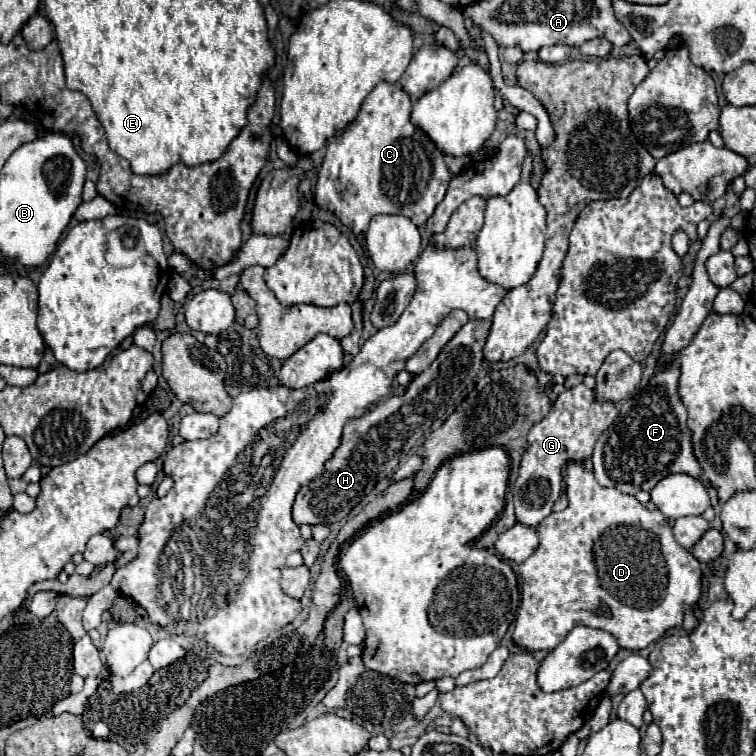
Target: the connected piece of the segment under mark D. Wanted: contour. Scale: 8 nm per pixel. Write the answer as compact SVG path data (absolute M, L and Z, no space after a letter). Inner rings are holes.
M568 462L566 464L566 470L564 470L564 484L566 484L566 498L568 498L568 506L562 510L562 512L552 512L548 518L544 518L540 524L538 524L538 538L540 538L540 544L538 548L534 550L534 554L524 560L518 568L518 574L522 578L522 588L520 588L520 608L518 608L518 614L516 614L516 626L514 626L514 634L512 634L512 640L516 646L520 646L522 650L528 650L528 652L538 652L538 650L554 650L564 638L566 634L574 628L574 626L590 626L590 628L600 628L600 630L606 630L610 632L620 648L628 648L628 650L642 650L646 648L648 644L652 644L654 640L658 640L660 636L666 634L666 630L670 628L676 628L682 624L684 620L684 612L694 606L700 596L702 596L702 568L700 568L700 562L692 556L692 552L684 550L672 536L672 526L668 522L668 518L660 512L660 510L648 510L646 506L642 506L634 496L630 494L624 494L616 488L606 488L606 486L600 486L594 478L594 472L588 470L582 462Z

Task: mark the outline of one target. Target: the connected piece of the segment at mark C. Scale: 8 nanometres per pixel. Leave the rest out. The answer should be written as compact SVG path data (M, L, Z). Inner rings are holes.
M382 82L366 96L356 120L326 148L314 188L314 198L322 210L332 212L354 234L366 232L370 220L378 214L402 214L416 226L424 226L448 190L452 174L444 164L444 154L420 128L410 122L410 112L410 96L398 84Z

